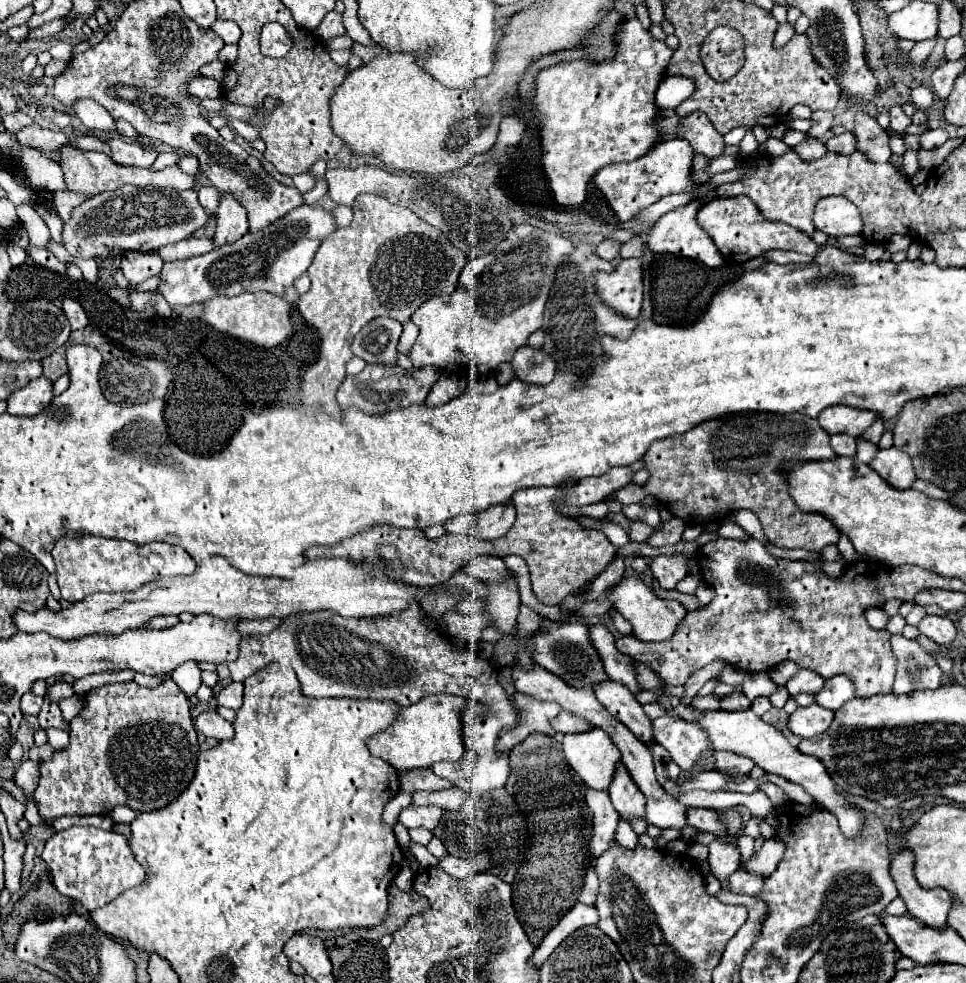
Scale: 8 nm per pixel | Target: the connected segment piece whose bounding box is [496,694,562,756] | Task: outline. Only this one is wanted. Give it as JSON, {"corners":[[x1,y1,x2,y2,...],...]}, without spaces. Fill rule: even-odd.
{"corners":[[514,694,514,706,518,712,518,722,514,728,504,732,496,742,496,752,500,756,510,756,512,748,518,746,526,736,534,732,542,732,554,736,550,720,562,710,554,702,540,702,526,694]]}

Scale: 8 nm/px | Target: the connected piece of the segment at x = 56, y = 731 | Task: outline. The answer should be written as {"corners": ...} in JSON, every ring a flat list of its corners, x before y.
{"corners":[[44,728,44,732,46,732,46,738,48,738,48,744,54,750,64,750,70,744,68,730,62,730,62,728]]}

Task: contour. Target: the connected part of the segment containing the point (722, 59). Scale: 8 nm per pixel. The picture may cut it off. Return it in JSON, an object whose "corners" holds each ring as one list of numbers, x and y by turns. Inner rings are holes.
{"corners":[[716,28,706,36,700,56,712,78,728,80,744,64,744,38,732,28]]}

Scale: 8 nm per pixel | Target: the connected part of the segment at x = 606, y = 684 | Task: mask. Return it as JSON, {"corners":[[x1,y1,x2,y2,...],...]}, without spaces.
{"corners":[[604,680,594,686,594,694,598,702,614,716,618,718,638,740,654,740,652,736,652,722,646,718,642,704,636,702,634,694,620,682]]}

